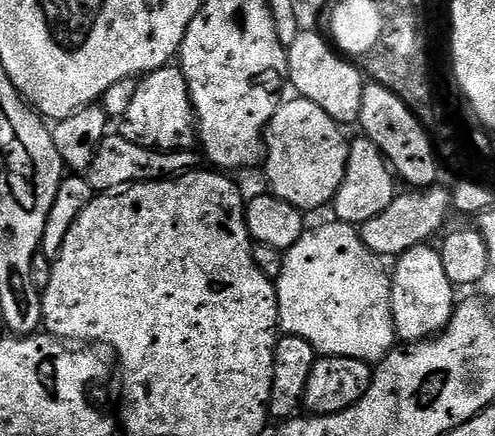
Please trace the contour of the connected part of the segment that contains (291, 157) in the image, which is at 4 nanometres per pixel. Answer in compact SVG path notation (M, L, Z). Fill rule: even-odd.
M303 98L285 99L277 108L274 118L266 129L266 155L262 168L268 171L268 184L271 195L290 202L295 208L324 208L333 203L338 194L338 186L342 186L342 178L346 174L349 141L344 140L341 125L335 124L322 110L322 106L314 106L314 102Z

